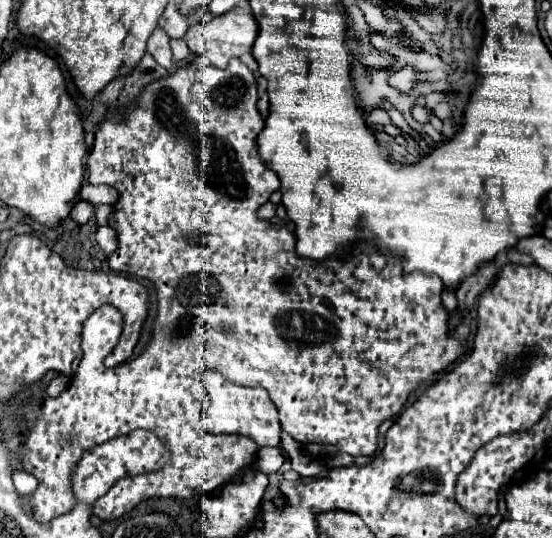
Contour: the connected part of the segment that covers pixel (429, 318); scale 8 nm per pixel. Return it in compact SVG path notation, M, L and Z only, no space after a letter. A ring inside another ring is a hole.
M238 58L232 60L228 64L228 68L224 68L224 70L214 68L210 64L200 66L200 64L192 62L184 68L178 68L174 74L168 74L168 76L156 80L156 82L150 82L132 106L112 110L112 116L98 126L96 138L94 138L94 148L92 148L92 152L88 156L88 162L86 162L86 166L90 170L88 182L90 184L108 184L108 186L116 188L116 192L118 192L118 202L114 206L114 212L110 214L110 226L118 232L118 250L112 256L108 256L108 266L114 272L124 272L124 274L130 274L130 276L134 274L138 278L148 278L154 284L156 294L158 294L158 316L152 324L152 338L150 338L148 346L142 350L142 354L138 358L130 360L130 362L124 362L124 364L116 366L116 368L107 368L103 361L120 338L122 314L114 306L102 306L102 308L94 310L92 316L84 322L81 341L82 362L78 366L76 374L72 376L70 386L58 398L46 398L44 406L40 410L38 410L38 404L30 404L30 406L20 408L20 414L24 416L22 430L26 432L24 452L22 452L22 466L40 484L38 490L32 496L24 496L24 506L26 506L26 510L30 510L34 514L34 518L38 522L48 522L48 520L52 520L60 514L70 512L76 506L76 496L72 492L72 472L74 472L74 468L76 468L76 464L78 464L78 460L82 458L84 452L88 452L96 444L104 444L104 442L108 442L116 436L128 434L128 432L138 428L146 428L146 430L156 432L164 440L168 450L172 452L172 458L158 472L118 480L114 484L114 488L110 488L108 494L98 498L92 506L92 512L102 520L116 520L116 518L132 512L140 502L150 500L150 498L192 498L200 492L214 492L220 486L226 486L240 472L248 470L254 464L254 457L259 449L252 439L242 435L210 435L211 439L200 439L202 434L192 428L194 426L192 422L200 420L200 414L202 414L204 406L208 404L208 392L202 386L202 370L208 370L208 368L218 370L220 374L224 374L224 378L232 380L234 384L238 382L238 386L266 388L272 402L278 408L282 430L286 430L286 434L290 434L296 442L302 442L310 452L318 454L318 452L324 452L326 448L332 448L336 452L346 452L346 454L358 458L358 456L374 456L378 452L378 428L380 428L380 424L400 412L402 404L406 402L408 394L412 392L412 388L416 388L418 382L426 380L430 374L436 374L436 372L444 370L450 362L454 362L458 356L464 354L466 346L448 336L448 324L446 324L448 314L446 314L446 310L442 306L442 300L440 300L440 294L442 294L440 278L428 276L428 274L422 274L422 272L404 272L400 260L382 256L380 252L376 252L366 242L358 242L358 246L354 246L352 254L346 260L334 258L332 268L328 264L302 260L302 258L296 256L296 250L294 250L296 238L294 238L292 232L288 232L286 228L276 228L268 220L260 220L256 216L256 210L270 198L270 194L274 190L280 188L278 176L272 170L268 170L258 158L256 136L264 128L264 120L262 120L262 116L256 108L256 102L258 102L256 78ZM202 234L206 234L206 244L196 246L194 238L198 238Z

